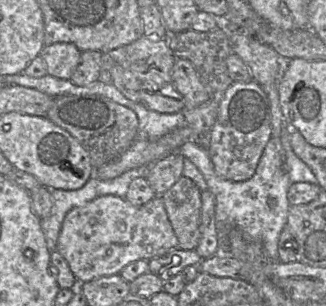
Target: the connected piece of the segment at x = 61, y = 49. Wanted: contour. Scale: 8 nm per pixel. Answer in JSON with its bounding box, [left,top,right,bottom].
[40,42,82,79]

